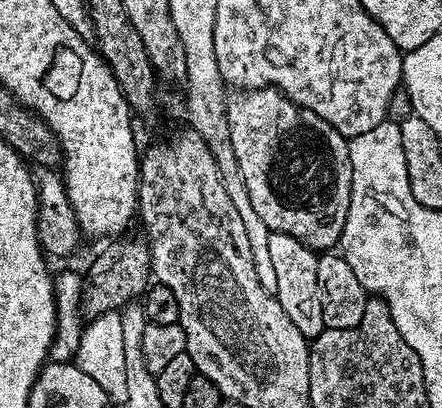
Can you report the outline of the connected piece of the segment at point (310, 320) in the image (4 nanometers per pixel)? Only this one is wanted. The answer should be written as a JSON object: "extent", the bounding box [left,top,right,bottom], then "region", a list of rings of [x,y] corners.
{"extent":[267,233,325,340],"region":[[[270,233],[267,249],[271,255],[271,268],[275,276],[275,297],[277,303],[287,312],[291,324],[303,332],[307,340],[319,337],[325,330],[323,304],[319,304],[318,255],[310,246],[304,246],[295,236]]]}

